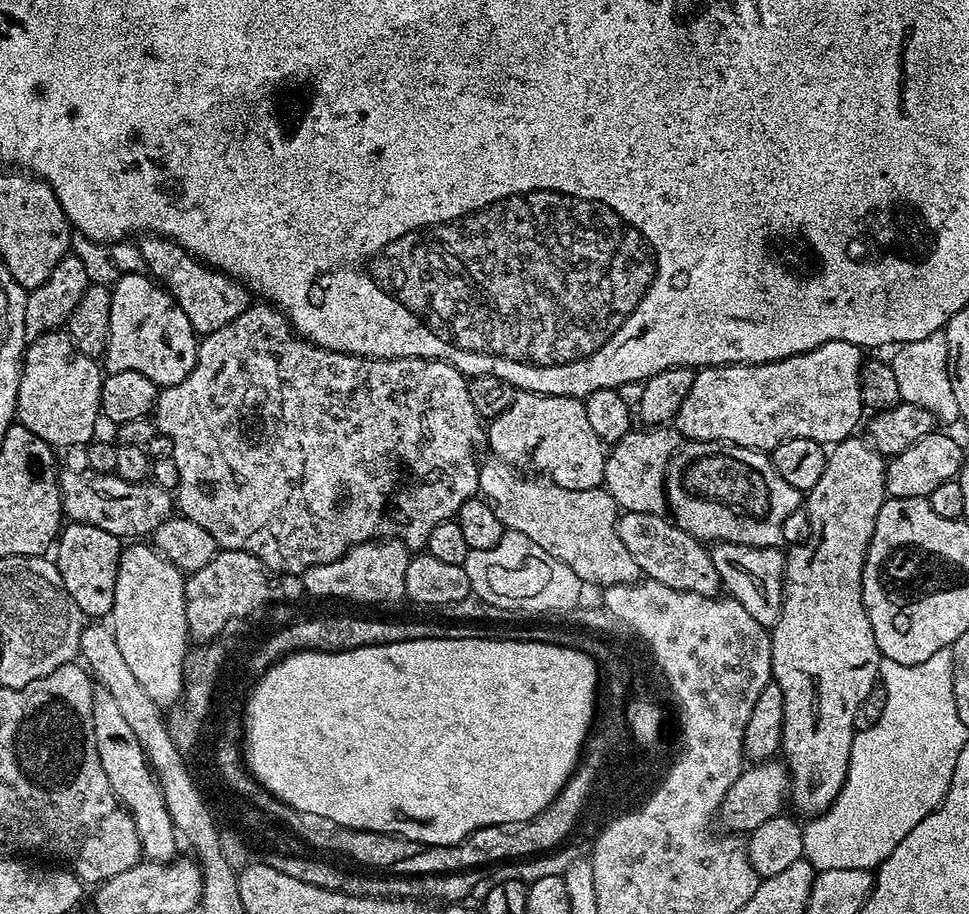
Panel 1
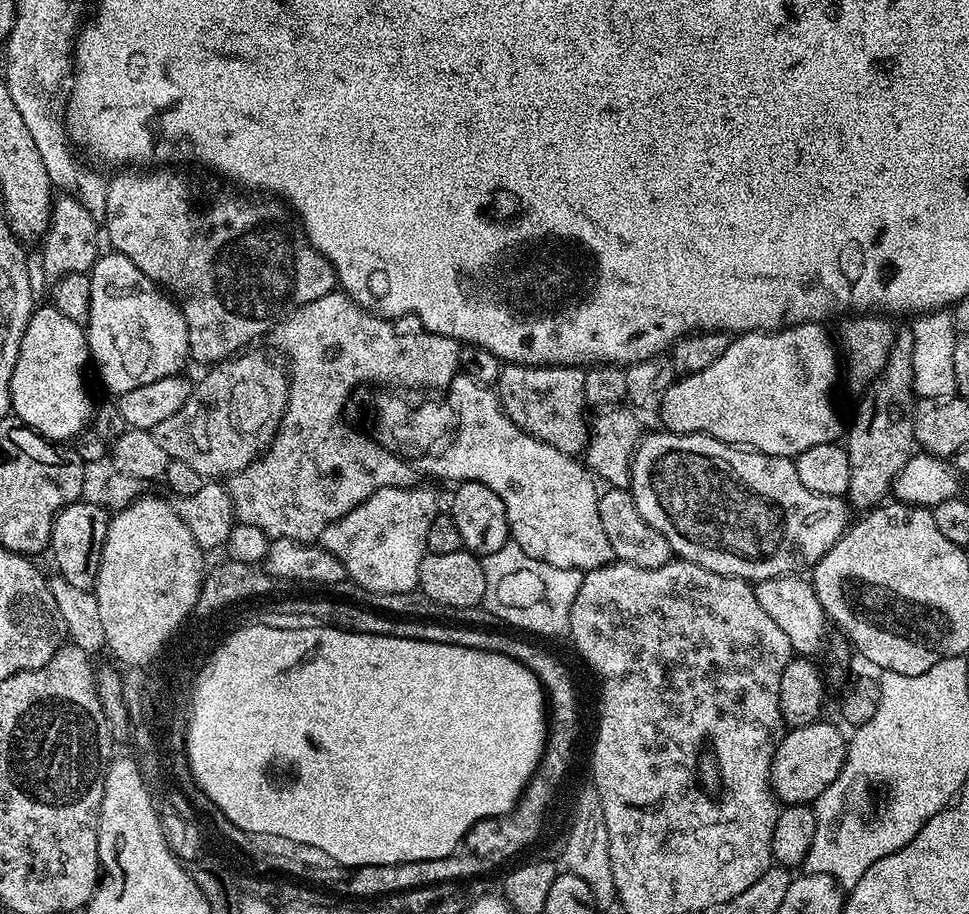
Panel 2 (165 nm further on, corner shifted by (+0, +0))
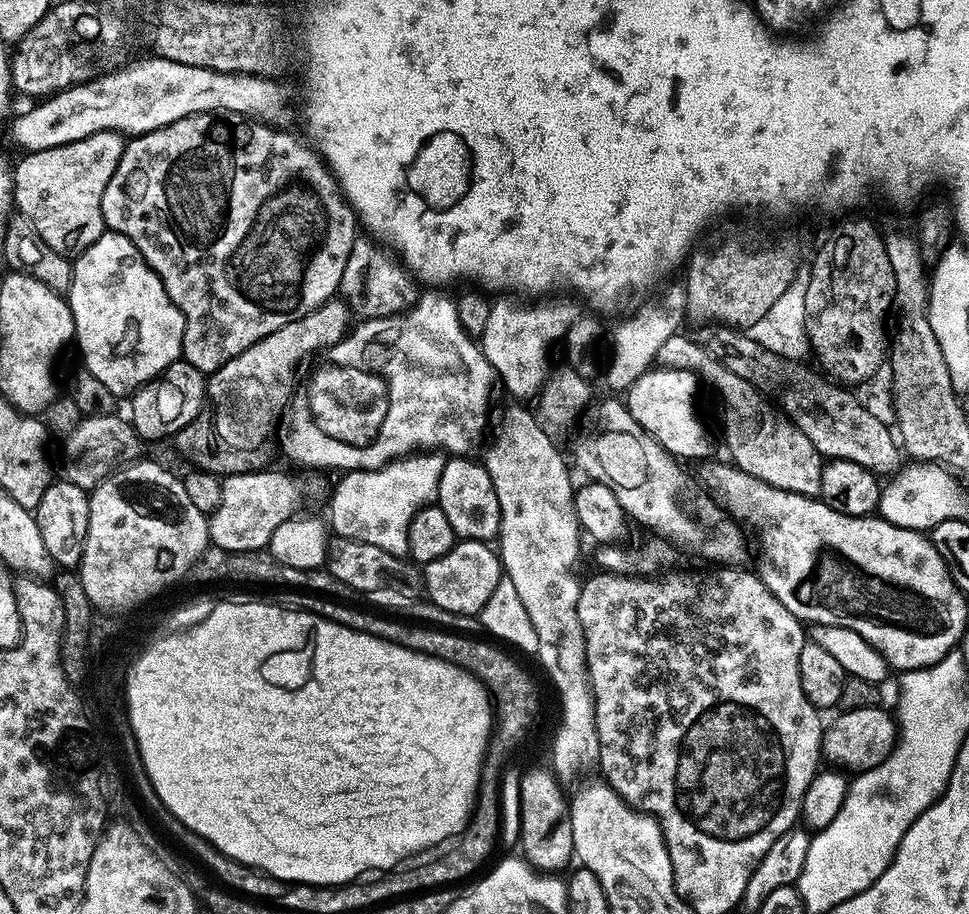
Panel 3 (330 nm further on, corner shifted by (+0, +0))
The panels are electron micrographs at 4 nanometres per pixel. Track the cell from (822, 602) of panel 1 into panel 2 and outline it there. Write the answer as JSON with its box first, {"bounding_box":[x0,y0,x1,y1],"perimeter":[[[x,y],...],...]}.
{"bounding_box":[846,330,917,509],"perimeter":[[[900,330],[894,338],[886,366],[861,395],[864,397],[856,408],[856,417],[846,428],[846,447],[852,467],[846,500],[853,509],[877,507],[893,491],[896,476],[914,455],[917,397],[912,391],[913,386],[914,334],[910,330]]]}

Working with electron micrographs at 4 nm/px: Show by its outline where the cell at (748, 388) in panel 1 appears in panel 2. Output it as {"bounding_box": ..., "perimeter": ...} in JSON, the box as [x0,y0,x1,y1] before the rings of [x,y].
{"bounding_box":[658,323,841,458],"perimeter":[[[823,323],[793,324],[775,332],[746,332],[737,335],[728,349],[706,370],[673,379],[658,401],[665,429],[688,436],[698,432],[727,444],[735,444],[768,456],[794,458],[810,446],[835,444],[841,439],[840,416],[832,405],[832,387],[838,376],[838,348]]]}

